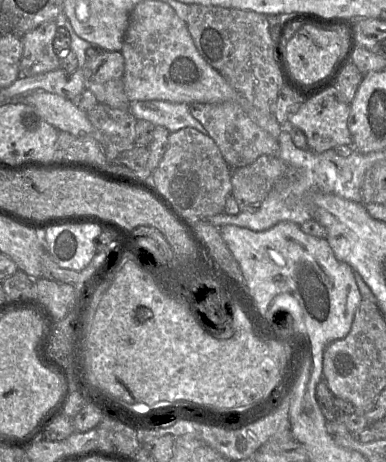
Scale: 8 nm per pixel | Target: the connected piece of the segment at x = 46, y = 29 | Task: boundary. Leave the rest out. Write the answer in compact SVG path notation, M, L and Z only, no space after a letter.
M45 22L22 36L19 77L31 77L60 68L60 55L53 47L59 23Z

